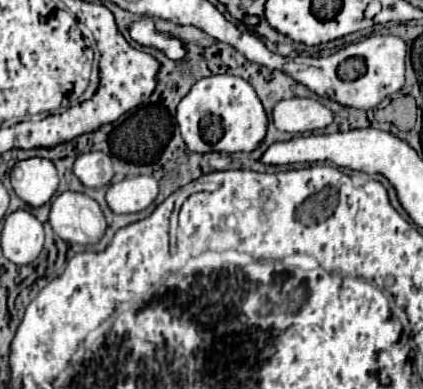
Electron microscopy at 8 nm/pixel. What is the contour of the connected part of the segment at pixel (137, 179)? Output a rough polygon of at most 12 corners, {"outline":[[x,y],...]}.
{"outline":[[131,176],[107,190],[115,214],[145,210],[157,196],[153,176]]}

